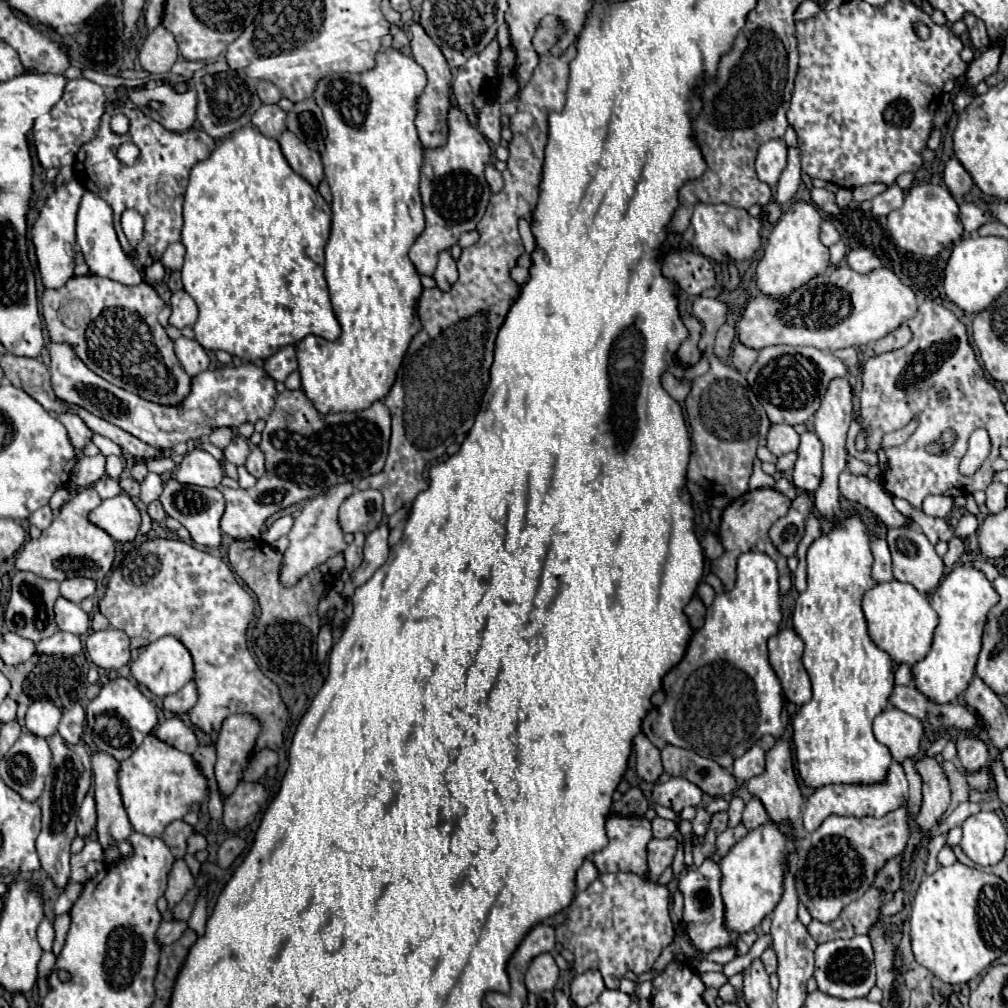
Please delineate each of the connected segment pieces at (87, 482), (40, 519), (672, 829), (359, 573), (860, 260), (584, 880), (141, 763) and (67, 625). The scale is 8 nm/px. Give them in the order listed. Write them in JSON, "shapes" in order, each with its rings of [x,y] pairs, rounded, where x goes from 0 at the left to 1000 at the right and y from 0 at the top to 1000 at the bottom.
{"shapes":[[[[95,451],[95,453],[79,453],[77,461],[73,463],[69,471],[69,481],[75,485],[85,485],[93,481],[97,475],[105,471],[105,453]]],[[[44,501],[44,503],[40,503],[36,509],[32,509],[30,513],[28,513],[28,517],[32,519],[32,521],[36,521],[38,525],[46,525],[50,519],[52,519],[52,507],[50,507],[50,503],[48,501]]],[[[651,811],[647,814],[647,826],[649,826],[651,832],[663,832],[671,826],[671,822],[673,820],[671,820],[669,814],[661,814],[661,813],[655,813],[655,811]]],[[[379,519],[377,523],[373,523],[373,527],[369,527],[363,533],[361,557],[359,557],[357,564],[353,564],[349,568],[349,580],[351,582],[363,578],[371,570],[371,566],[381,561],[381,557],[385,555],[385,549],[387,549],[385,533],[387,533],[387,523],[383,519]]],[[[847,247],[841,251],[839,259],[851,271],[863,271],[865,267],[875,265],[875,259],[863,247]]],[[[581,852],[575,862],[573,862],[573,868],[571,868],[571,882],[573,884],[579,884],[579,880],[583,880],[595,866],[591,864],[591,858],[587,856],[587,852]]],[[[151,727],[143,731],[141,739],[127,753],[119,755],[117,779],[133,824],[149,830],[161,830],[167,816],[181,813],[187,805],[196,805],[206,787],[206,777],[190,751],[165,739]]],[[[60,592],[56,596],[56,618],[58,618],[58,624],[60,626],[67,626],[67,628],[73,628],[73,630],[83,630],[89,622],[89,612],[87,608],[81,606],[79,600]]]]}

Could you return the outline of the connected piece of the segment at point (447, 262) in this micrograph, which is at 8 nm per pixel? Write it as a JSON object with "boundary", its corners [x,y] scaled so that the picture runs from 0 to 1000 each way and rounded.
{"boundary":[[[437,249],[437,253],[435,253],[435,265],[431,269],[431,277],[433,277],[433,281],[435,281],[435,285],[438,289],[444,289],[448,285],[448,281],[454,277],[452,259],[446,253],[446,249]]]}

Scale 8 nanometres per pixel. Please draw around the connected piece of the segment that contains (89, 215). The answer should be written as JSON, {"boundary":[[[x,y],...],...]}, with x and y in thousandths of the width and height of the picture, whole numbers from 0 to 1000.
{"boundary":[[[91,189],[83,191],[79,207],[77,207],[75,239],[83,251],[83,257],[89,265],[89,271],[99,273],[99,275],[107,275],[107,277],[117,279],[121,283],[139,283],[143,279],[141,271],[131,263],[131,259],[127,257],[127,253],[119,245],[119,239],[117,239],[115,229],[113,229],[111,207],[107,205],[107,201],[103,201],[103,197],[93,193]]]}

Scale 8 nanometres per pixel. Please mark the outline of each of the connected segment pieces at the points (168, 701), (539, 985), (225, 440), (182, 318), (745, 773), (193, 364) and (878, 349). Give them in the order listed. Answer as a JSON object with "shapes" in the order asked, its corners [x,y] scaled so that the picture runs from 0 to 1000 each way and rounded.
{"shapes":[[[[192,676],[185,678],[177,688],[163,691],[163,703],[173,709],[185,709],[194,699],[194,680]]],[[[546,945],[534,947],[526,959],[520,975],[524,975],[526,985],[538,985],[538,983],[550,983],[554,973],[554,957],[550,955]]],[[[216,424],[214,428],[208,430],[208,439],[212,439],[212,441],[218,443],[218,445],[222,445],[222,443],[228,439],[230,432],[232,432],[232,430],[230,430],[228,424]]],[[[175,289],[171,293],[171,313],[169,313],[169,322],[183,326],[190,324],[196,314],[196,305],[194,299],[185,291],[185,289]]],[[[748,739],[728,755],[728,771],[734,775],[742,775],[758,767],[758,753],[760,753],[760,745],[754,739]]],[[[179,334],[179,336],[173,338],[173,342],[175,342],[175,352],[177,352],[181,364],[185,366],[185,370],[188,374],[194,374],[194,372],[198,372],[200,368],[206,366],[208,354],[194,336]]],[[[895,320],[889,328],[881,330],[879,334],[875,334],[875,336],[871,336],[867,340],[867,350],[875,352],[875,350],[881,350],[881,348],[895,346],[895,344],[899,344],[903,340],[903,336],[905,336],[905,328],[903,328],[901,320]]]]}

